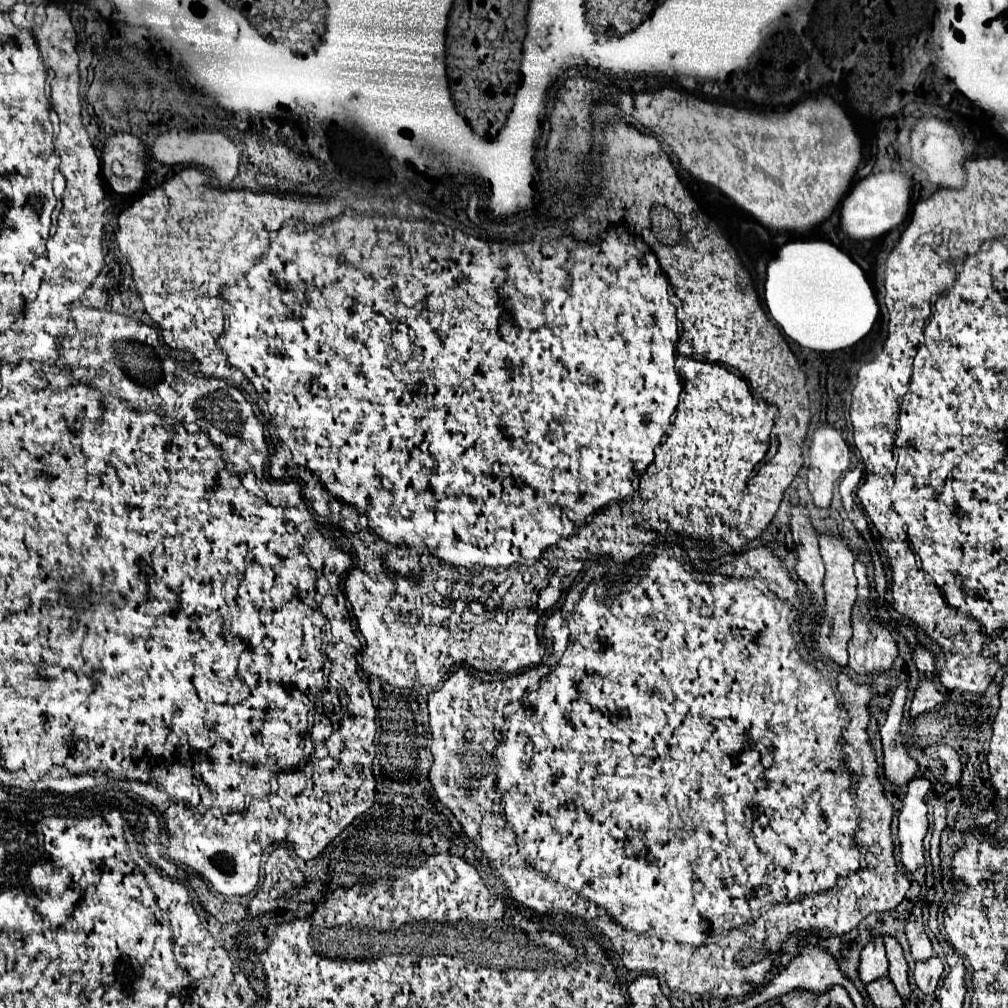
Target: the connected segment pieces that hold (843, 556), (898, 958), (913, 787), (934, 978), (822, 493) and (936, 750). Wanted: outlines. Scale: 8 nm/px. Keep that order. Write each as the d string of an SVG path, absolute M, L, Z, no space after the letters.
M820 536L820 554L826 566L824 576L824 592L826 592L826 604L824 604L824 616L820 624L820 634L816 640L816 646L822 656L836 662L838 666L848 666L848 652L846 644L850 640L850 608L856 600L856 576L854 576L854 556L850 548L832 536Z
M884 936L884 944L886 944L886 954L888 954L888 962L890 962L890 974L888 978L892 980L892 984L896 986L898 994L902 996L904 1004L908 1004L910 1000L910 984L908 984L908 964L904 960L902 954L902 946L898 944L896 938L892 936Z
M916 778L908 782L906 796L902 800L898 840L900 840L900 862L920 885L925 884L925 857L922 840L926 836L926 794L932 784L926 778Z
M934 956L930 958L930 962L918 962L914 968L914 980L916 986L924 992L924 994L934 994L938 980L942 976L942 962Z
M822 426L810 444L808 490L818 508L828 508L834 484L850 468L850 448L840 432Z
M930 744L930 746L924 746L922 752L944 764L948 784L950 784L950 788L956 788L958 780L960 780L960 758L958 758L956 750L946 744Z

